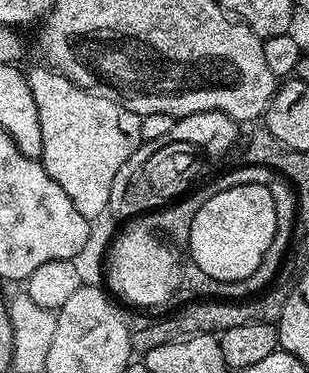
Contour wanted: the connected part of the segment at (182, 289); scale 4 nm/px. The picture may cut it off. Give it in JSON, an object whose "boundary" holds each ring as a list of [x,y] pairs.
{"boundary":[[[180,199],[167,207],[158,208],[158,215],[148,212],[148,221],[143,221],[140,217],[140,225],[134,224],[131,220],[127,222],[132,233],[124,233],[124,241],[120,241],[120,245],[110,245],[107,251],[107,288],[121,302],[129,301],[130,304],[141,305],[144,309],[156,309],[159,305],[168,305],[175,297],[243,301],[265,292],[269,285],[264,275],[247,277],[241,281],[219,281],[206,275],[206,271],[202,271],[198,263],[194,263],[193,258],[184,261],[184,257],[172,257],[168,249],[160,249],[164,241],[148,241],[148,237],[140,241],[140,233],[136,233],[136,229],[172,229],[172,225],[180,225],[180,235],[188,237],[192,216],[196,214],[197,202],[184,200]]]}

